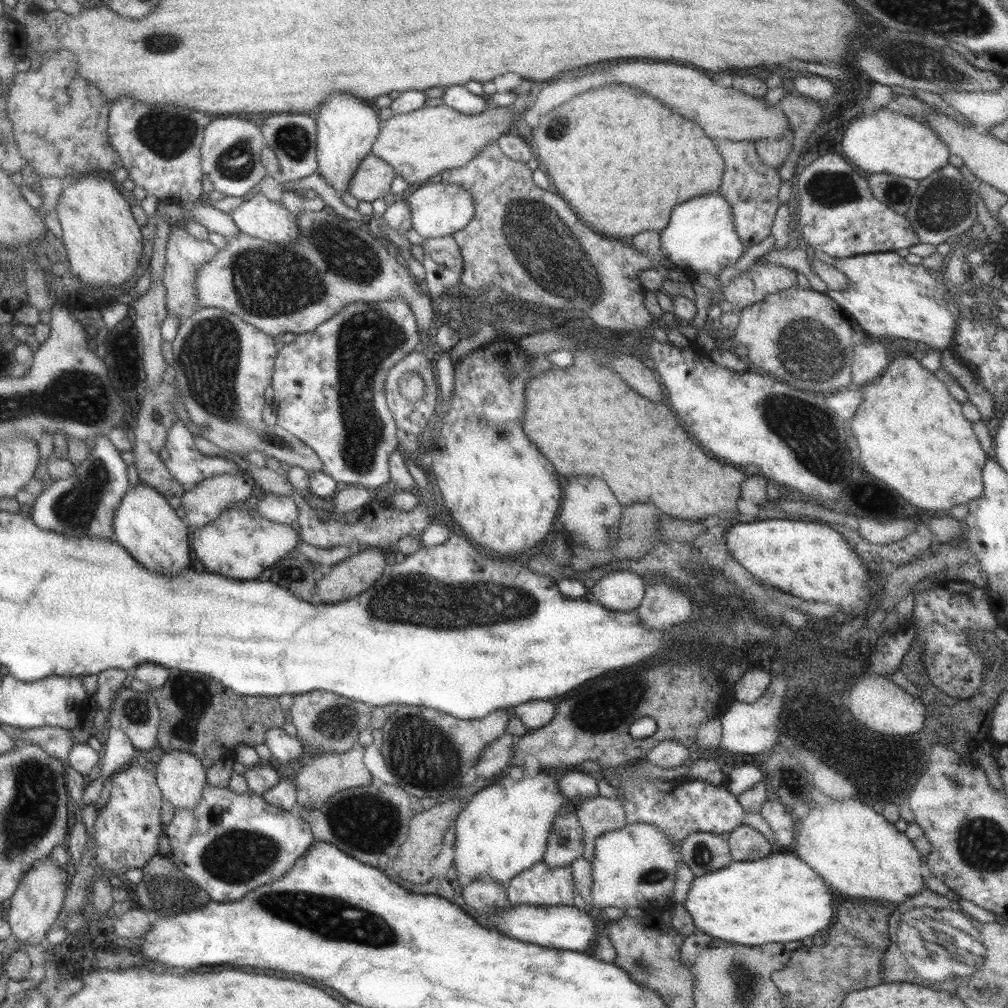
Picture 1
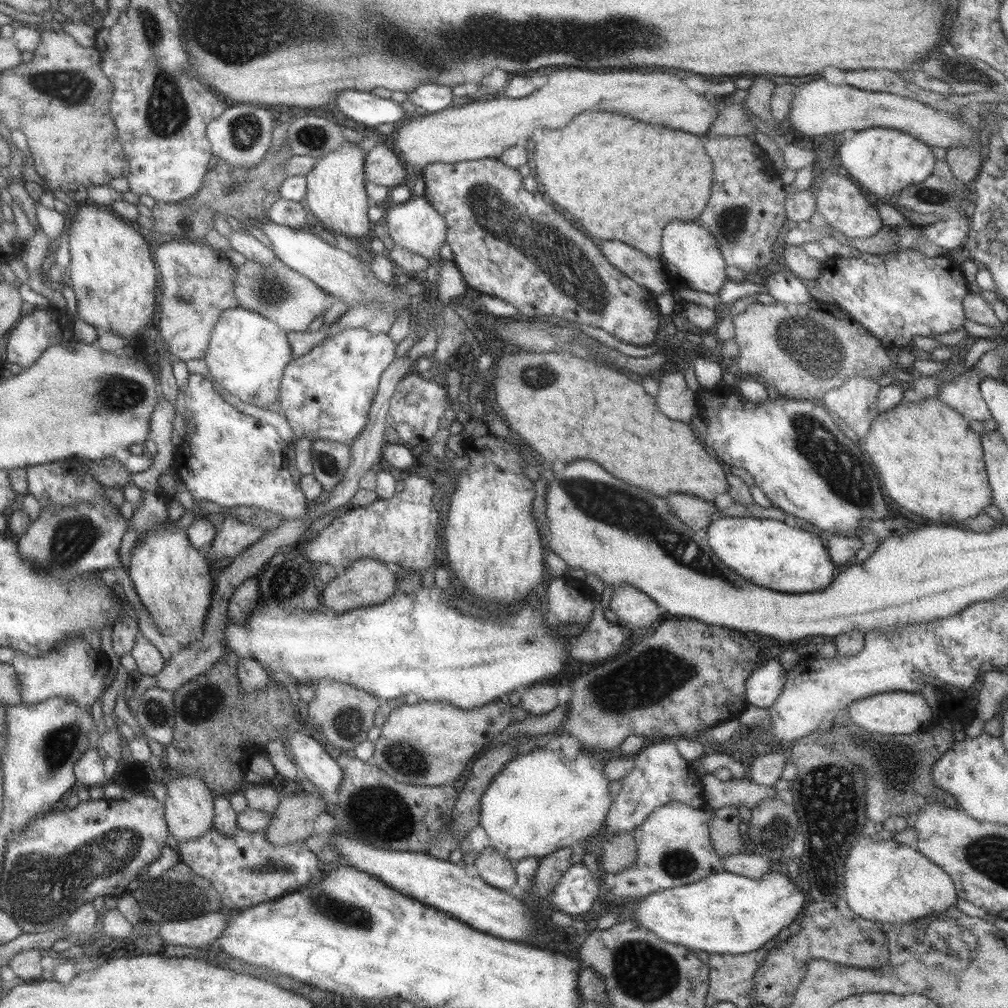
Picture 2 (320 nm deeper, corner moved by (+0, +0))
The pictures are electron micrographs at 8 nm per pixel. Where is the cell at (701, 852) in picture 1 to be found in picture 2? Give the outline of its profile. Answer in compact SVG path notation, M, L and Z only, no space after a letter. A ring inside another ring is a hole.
M744 851L737 854L719 856L719 858L725 871L745 876L751 880L759 880L770 871L769 860L763 858L760 854Z

